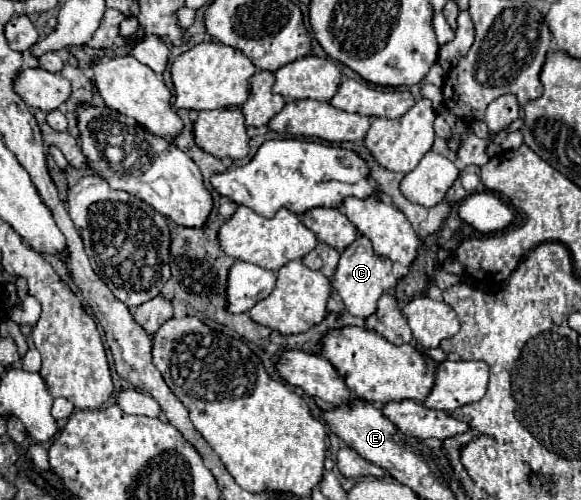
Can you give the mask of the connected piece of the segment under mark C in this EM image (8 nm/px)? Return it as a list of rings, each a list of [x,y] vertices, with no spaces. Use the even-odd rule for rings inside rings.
[[[359,237],[351,247],[347,247],[343,253],[341,253],[341,259],[339,259],[339,267],[335,271],[335,277],[333,277],[333,287],[339,291],[347,311],[355,317],[363,317],[367,319],[369,315],[377,313],[377,301],[379,297],[397,285],[397,279],[395,275],[391,273],[391,261],[389,259],[383,259],[381,255],[377,255],[371,247],[371,241],[367,237]]]

